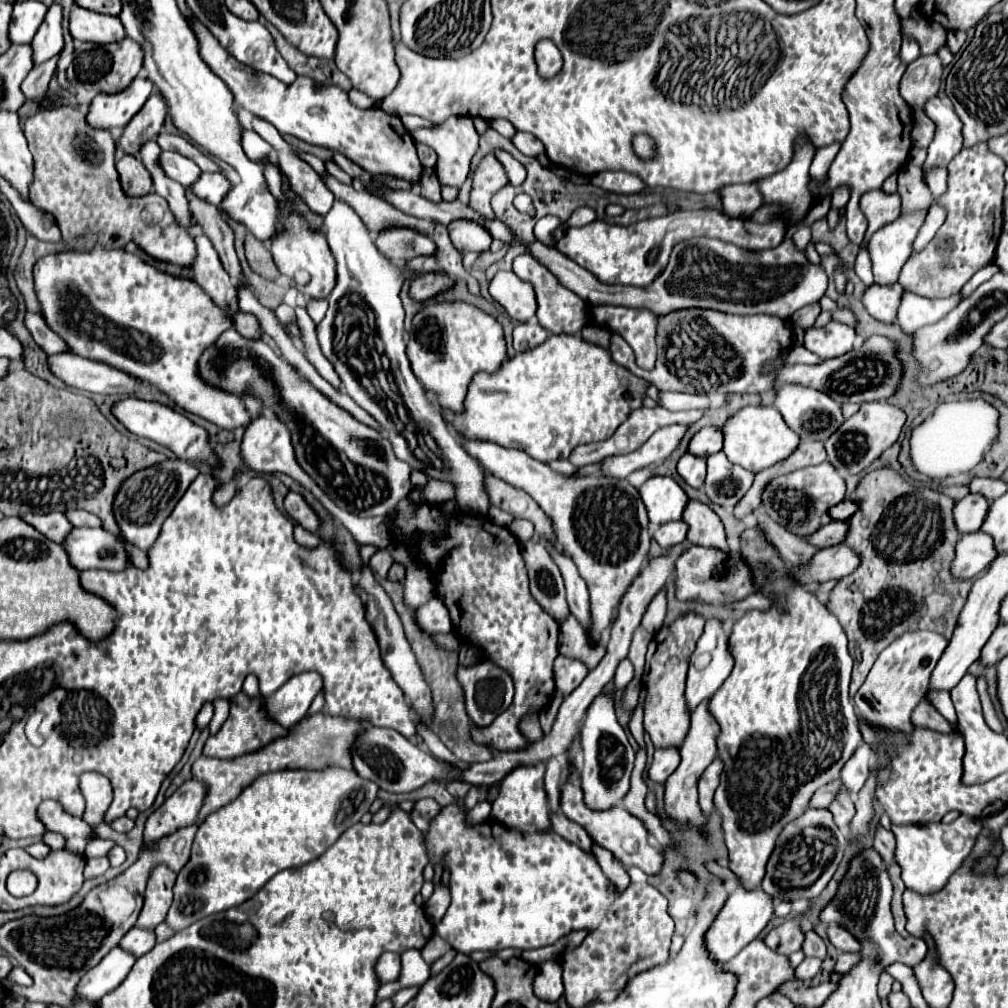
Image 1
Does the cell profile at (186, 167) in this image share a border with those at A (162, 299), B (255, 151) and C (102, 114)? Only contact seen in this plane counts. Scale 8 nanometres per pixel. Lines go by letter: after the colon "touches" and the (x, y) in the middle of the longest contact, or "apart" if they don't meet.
A: apart
B: apart
C: apart

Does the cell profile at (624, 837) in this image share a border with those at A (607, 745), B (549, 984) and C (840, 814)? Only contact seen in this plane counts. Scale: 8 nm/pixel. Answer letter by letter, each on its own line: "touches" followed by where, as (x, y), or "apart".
A: touches (583, 798)
B: apart
C: apart

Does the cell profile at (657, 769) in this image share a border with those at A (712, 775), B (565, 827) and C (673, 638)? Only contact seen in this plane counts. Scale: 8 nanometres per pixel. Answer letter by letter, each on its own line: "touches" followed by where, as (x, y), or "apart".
A: apart
B: apart
C: touches (667, 747)

